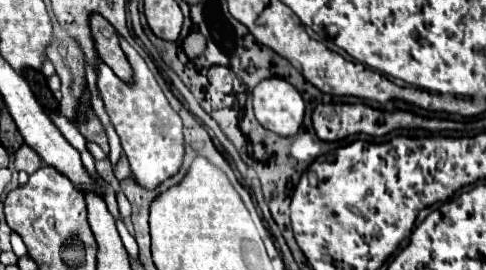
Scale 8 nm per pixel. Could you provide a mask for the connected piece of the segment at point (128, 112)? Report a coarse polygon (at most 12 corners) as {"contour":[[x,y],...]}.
{"contour":[[117,33],[133,81],[97,59],[97,91],[147,189],[183,159],[181,117]]}

